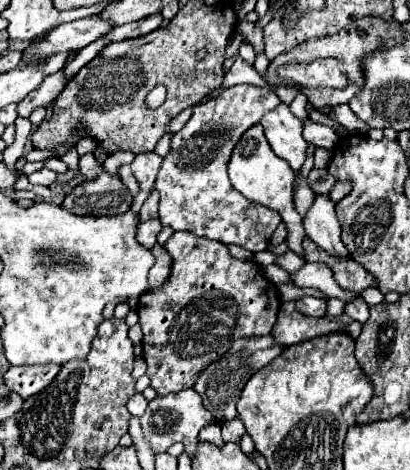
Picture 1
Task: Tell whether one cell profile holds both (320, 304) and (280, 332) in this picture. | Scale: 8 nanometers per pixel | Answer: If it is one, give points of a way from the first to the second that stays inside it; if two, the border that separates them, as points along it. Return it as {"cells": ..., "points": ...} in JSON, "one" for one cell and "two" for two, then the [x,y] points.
{"cells":"two","points":[[294,302],[295,308],[300,313],[302,313],[302,315],[307,315],[308,317],[315,318],[325,316]]}

